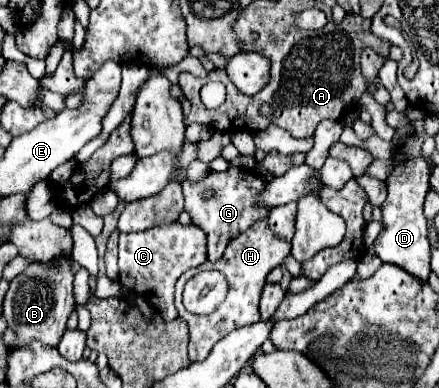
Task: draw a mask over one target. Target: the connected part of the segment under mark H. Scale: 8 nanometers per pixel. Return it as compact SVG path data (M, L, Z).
M264 217L264 221L256 221L256 225L248 227L244 233L240 233L240 237L236 237L226 253L222 255L220 261L216 263L210 263L206 261L202 265L202 269L216 269L216 271L222 271L226 275L226 281L228 281L228 295L226 295L226 301L210 315L194 315L194 313L188 313L182 305L182 291L184 291L184 285L188 279L192 279L200 267L196 269L190 269L186 271L178 283L176 283L176 309L180 313L180 317L188 323L188 333L190 333L190 345L188 345L188 351L190 351L190 361L204 361L204 357L208 357L210 349L214 347L216 341L220 341L226 333L238 329L238 327L246 327L250 323L258 323L260 321L260 313L258 313L258 301L260 301L260 293L262 293L262 287L266 283L266 275L276 267L276 265L282 265L284 257L290 253L290 243L284 241L282 237L276 237L270 229L268 229L268 219Z

